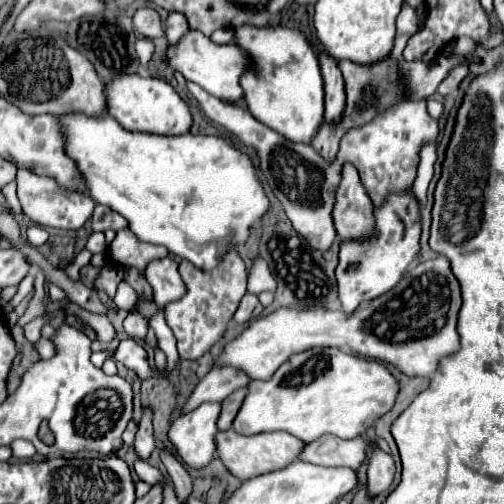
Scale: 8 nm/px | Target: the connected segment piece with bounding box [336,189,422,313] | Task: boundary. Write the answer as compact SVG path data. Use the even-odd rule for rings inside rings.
M412 191L392 193L392 197L384 199L384 205L374 207L376 217L376 237L372 241L342 241L340 243L340 261L336 267L338 281L338 299L342 303L344 313L352 313L362 301L376 299L388 289L392 289L400 277L404 277L408 265L420 253L420 203L412 197Z

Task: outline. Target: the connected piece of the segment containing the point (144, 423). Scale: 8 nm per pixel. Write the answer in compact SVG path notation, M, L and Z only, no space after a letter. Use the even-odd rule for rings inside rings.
M144 411L144 417L140 421L140 429L138 429L138 435L134 441L134 449L136 449L138 457L144 461L148 461L152 451L156 449L156 437L154 437L154 429L152 429L152 413L150 411Z

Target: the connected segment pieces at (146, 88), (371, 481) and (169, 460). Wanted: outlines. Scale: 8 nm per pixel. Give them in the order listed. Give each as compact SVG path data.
M140 75L116 77L106 85L108 113L128 131L146 131L156 135L184 135L190 133L192 113L174 87L160 79L144 79Z
M370 445L370 461L368 461L368 493L370 493L370 497L388 493L392 489L394 475L396 475L396 467L394 467L392 457Z
M160 447L160 459L162 459L162 463L170 475L170 481L174 483L174 491L176 491L178 499L184 501L192 491L192 479L188 475L188 471L184 469L182 461L178 461L176 455L166 447Z

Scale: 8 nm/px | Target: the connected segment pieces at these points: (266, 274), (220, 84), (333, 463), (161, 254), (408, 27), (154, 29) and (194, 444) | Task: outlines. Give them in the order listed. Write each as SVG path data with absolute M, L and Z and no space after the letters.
M256 259L248 277L248 293L260 295L262 291L274 291L276 281L268 269L268 265L262 259Z
M190 31L174 49L168 49L168 63L172 69L180 71L186 77L186 81L200 85L214 97L228 103L238 103L244 99L240 77L250 69L252 57L248 57L248 53L244 53L244 49L240 49L236 43L216 45L214 41L210 41L210 37L202 35L200 31Z
M328 435L308 443L298 459L312 461L314 465L322 465L322 467L358 469L366 461L366 455L368 455L368 443L362 437L352 441L342 441L340 437Z
M120 229L114 237L114 241L108 245L106 255L114 257L114 263L120 263L126 269L134 267L140 273L144 273L144 269L148 267L148 261L168 257L168 249L164 249L160 245L140 243L130 229Z
M406 3L402 5L396 27L398 27L398 33L416 33L420 29L420 19L410 5L406 5Z
M144 7L134 13L134 27L148 39L164 37L164 23L158 11L154 11L152 7Z
M218 401L216 403L204 403L204 405L196 407L192 413L184 413L178 419L174 419L172 429L168 433L168 439L184 463L188 463L192 467L204 467L206 463L210 463L214 459L214 455L216 455L216 433L218 433L216 421L220 415L220 405L222 405L222 401L220 403Z

